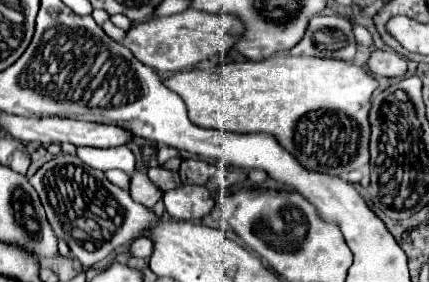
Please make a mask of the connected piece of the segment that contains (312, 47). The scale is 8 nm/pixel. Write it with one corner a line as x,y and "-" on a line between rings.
313,16
303,40
289,54
353,62
355,36
349,20
343,16

